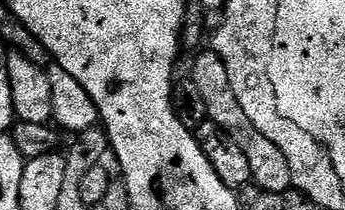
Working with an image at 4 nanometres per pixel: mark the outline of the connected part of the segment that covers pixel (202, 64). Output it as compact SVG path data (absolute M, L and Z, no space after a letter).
M214 49L202 51L198 52L200 55L189 71L189 78L197 81L197 90L201 97L205 97L208 120L225 129L225 133L229 133L229 137L241 145L241 153L245 153L249 161L251 182L259 186L260 192L285 193L292 190L293 173L289 169L289 161L285 161L285 153L281 153L281 149L277 149L277 145L273 145L273 141L269 141L269 137L265 137L265 133L261 133L261 129L249 121L245 109L241 109L241 101L237 101L237 93L233 93L233 81L229 81L229 69L225 69L225 61L221 61Z

